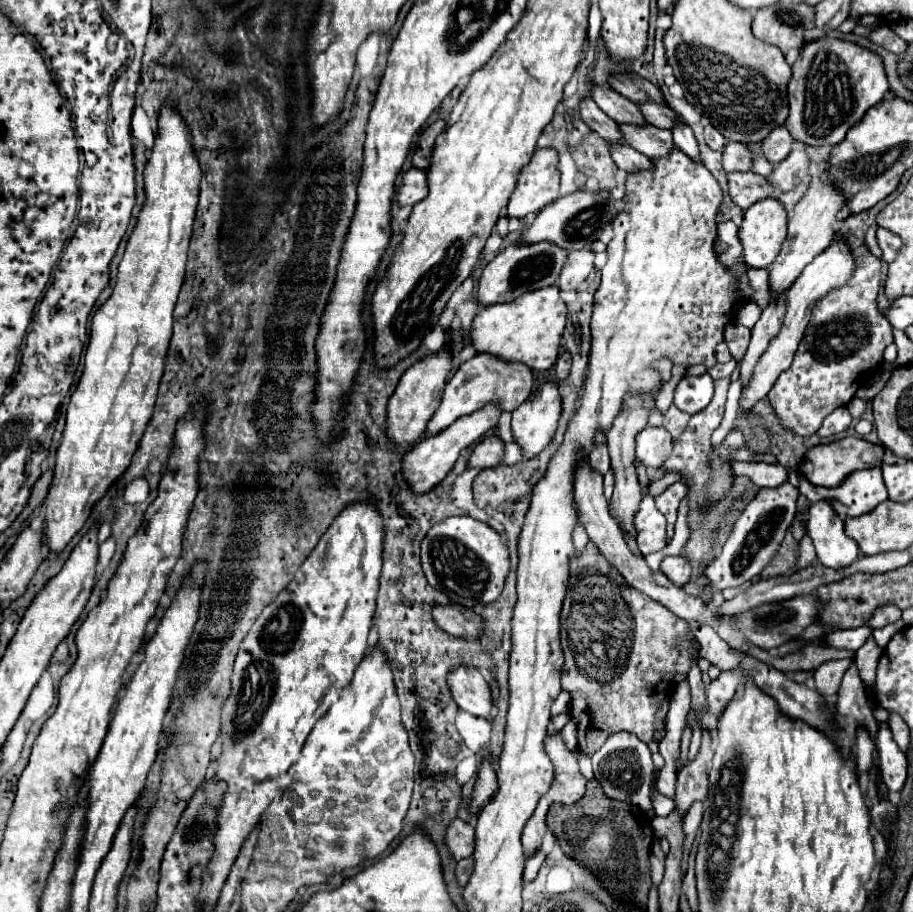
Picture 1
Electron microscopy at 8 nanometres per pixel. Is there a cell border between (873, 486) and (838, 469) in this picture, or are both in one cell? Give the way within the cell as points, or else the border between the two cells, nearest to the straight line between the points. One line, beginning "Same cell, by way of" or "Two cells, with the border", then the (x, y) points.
Two cells, with the border (799, 473), (807, 477), (813, 485), (835, 488), (853, 471), (872, 469), (873, 467), (882, 468)

